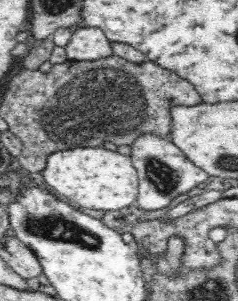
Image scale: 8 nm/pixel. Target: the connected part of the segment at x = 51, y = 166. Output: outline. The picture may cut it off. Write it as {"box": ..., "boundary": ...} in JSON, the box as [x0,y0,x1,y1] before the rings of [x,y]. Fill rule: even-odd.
{"box":[40,147,139,210],"boundary":[[[103,147],[53,153],[40,174],[58,197],[91,210],[119,210],[133,205],[138,197],[139,177],[131,157]]]}

